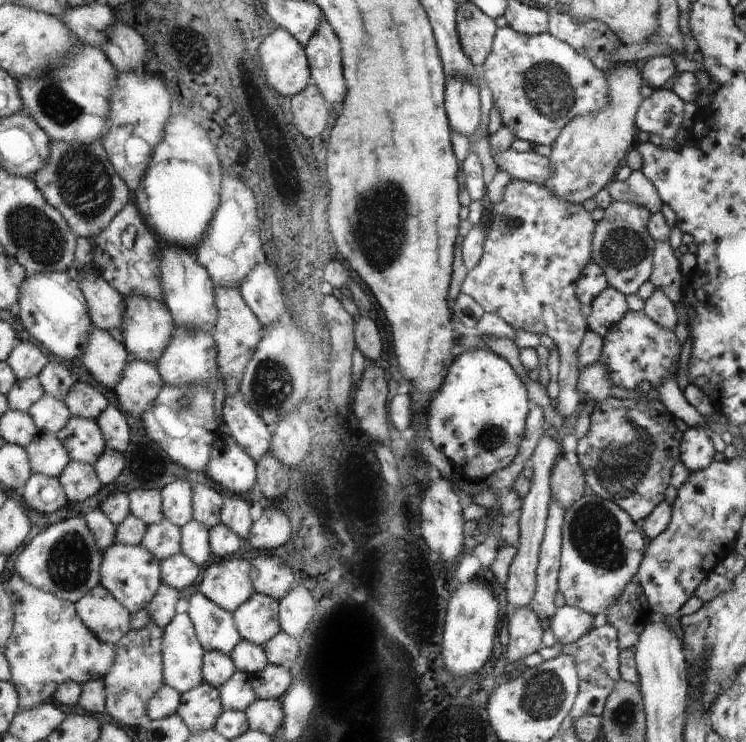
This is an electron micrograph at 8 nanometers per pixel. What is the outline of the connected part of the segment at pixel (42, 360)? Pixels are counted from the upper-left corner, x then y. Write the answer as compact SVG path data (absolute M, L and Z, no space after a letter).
M24 340L24 342L18 341L12 356L7 361L21 381L40 374L48 364L48 356L38 346Z

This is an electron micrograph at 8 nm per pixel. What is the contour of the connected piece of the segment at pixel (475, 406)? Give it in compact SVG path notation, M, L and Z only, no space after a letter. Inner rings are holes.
M475 348L458 355L450 364L445 384L426 409L426 432L430 442L464 472L468 480L484 480L501 468L506 468L518 454L524 436L526 414L530 410L524 382L514 374L506 359L491 349Z

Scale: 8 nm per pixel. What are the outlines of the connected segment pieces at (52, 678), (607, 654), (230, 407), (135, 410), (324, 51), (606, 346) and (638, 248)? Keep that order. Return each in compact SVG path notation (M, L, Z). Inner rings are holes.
M17 572L10 578L10 586L14 588L17 597L17 623L14 634L4 650L13 664L13 681L20 693L20 712L38 708L48 698L56 694L64 683L76 682L86 684L90 680L104 679L113 670L117 660L117 646L102 641L78 616L76 604L69 600L62 600L54 593L44 592L30 582L26 582Z
M600 624L599 626L592 627L584 636L581 636L577 641L570 644L564 644L560 655L573 656L577 663L577 672L580 674L580 682L578 684L578 692L580 693L576 698L576 703L573 706L573 714L600 714L605 706L605 702L610 696L610 692L614 687L614 684L620 679L620 673L618 671L618 654L620 648L618 648L617 632L614 626L610 624Z
M240 391L234 396L225 396L222 420L232 438L245 448L254 460L262 460L262 456L272 451L272 430L265 420L262 420L261 413L250 408Z
M130 357L125 375L114 391L124 411L143 419L145 412L157 402L162 385L157 366Z
M329 21L304 45L312 69L312 82L321 89L330 107L339 107L347 95L341 43Z
M628 309L622 320L606 334L603 342L599 360L606 366L612 384L618 388L636 390L642 382L650 382L651 388L656 389L679 368L680 342L676 334L672 330L658 328L658 324L654 324L654 320L650 320L643 310L632 312Z
M631 199L614 201L604 217L598 222L594 231L593 262L598 264L608 278L609 286L622 294L636 295L653 272L653 254L657 243L649 232L649 220L653 214L650 208L645 208Z

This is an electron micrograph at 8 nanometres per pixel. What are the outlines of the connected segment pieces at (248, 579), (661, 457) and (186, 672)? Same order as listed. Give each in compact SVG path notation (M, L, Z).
M240 558L217 559L202 574L199 592L233 613L252 598L252 565Z
M610 397L589 413L588 434L577 440L576 454L584 471L585 482L595 495L612 500L637 522L645 520L665 500L665 490L672 483L673 468L680 462L681 444L672 430L672 414L661 399L630 400Z
M180 610L165 628L164 685L178 694L186 694L200 686L204 653L188 613Z

